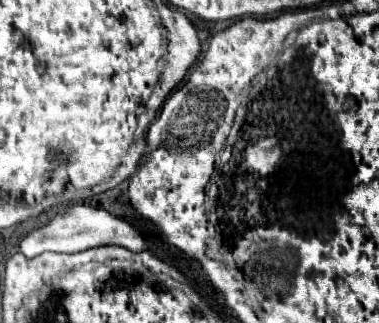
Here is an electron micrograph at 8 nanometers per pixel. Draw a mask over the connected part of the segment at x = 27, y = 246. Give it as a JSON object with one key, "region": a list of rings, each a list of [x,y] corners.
{"region":[[[69,205],[63,213],[59,213],[55,219],[51,219],[47,225],[33,229],[25,239],[21,239],[19,251],[31,259],[31,257],[37,257],[39,253],[45,253],[45,251],[77,253],[77,251],[85,251],[89,247],[99,247],[99,245],[109,245],[109,243],[123,245],[133,253],[147,249],[145,237],[133,225],[129,225],[125,219],[111,215],[109,211],[97,209],[97,207]]]}

